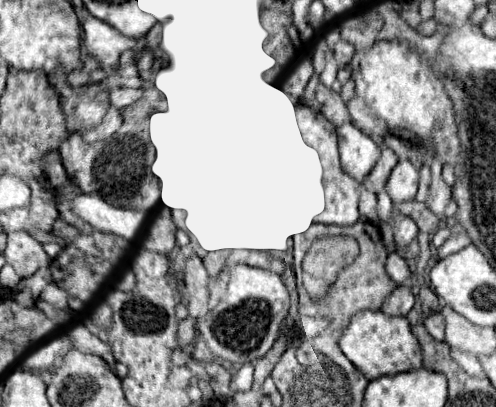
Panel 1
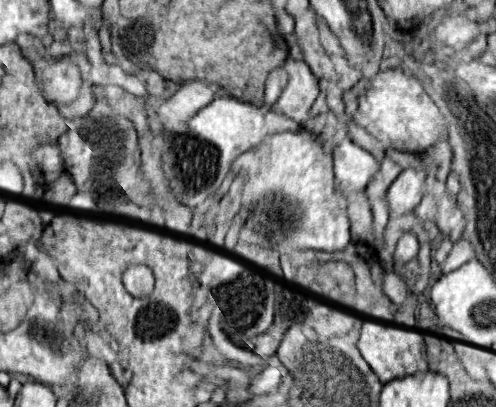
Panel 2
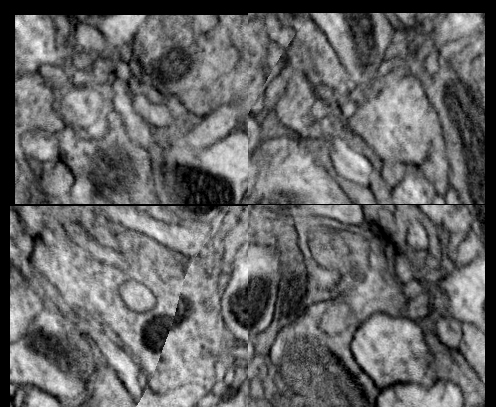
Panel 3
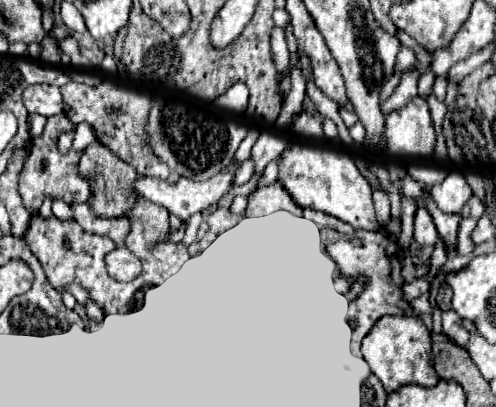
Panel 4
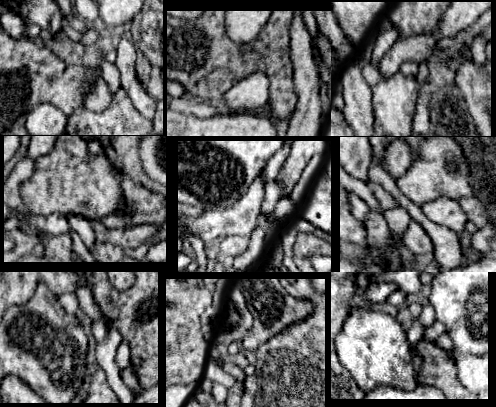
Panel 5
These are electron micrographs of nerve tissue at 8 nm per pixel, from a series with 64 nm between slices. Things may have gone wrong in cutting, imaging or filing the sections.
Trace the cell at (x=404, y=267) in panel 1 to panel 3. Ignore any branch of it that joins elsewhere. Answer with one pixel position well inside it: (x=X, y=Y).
(x=404, y=268)

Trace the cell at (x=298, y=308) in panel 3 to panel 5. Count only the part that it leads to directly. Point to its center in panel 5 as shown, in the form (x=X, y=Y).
(x=271, y=306)

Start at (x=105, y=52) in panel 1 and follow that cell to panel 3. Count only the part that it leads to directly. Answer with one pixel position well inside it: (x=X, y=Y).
(x=92, y=42)

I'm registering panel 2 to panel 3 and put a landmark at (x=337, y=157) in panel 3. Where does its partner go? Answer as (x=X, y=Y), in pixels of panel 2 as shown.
(x=339, y=154)

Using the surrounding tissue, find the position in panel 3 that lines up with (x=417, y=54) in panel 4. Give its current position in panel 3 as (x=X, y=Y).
(x=410, y=37)

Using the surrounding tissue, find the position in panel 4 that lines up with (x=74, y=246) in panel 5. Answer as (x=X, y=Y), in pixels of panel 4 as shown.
(x=60, y=241)

